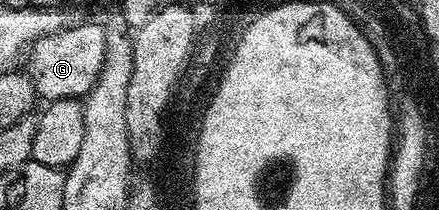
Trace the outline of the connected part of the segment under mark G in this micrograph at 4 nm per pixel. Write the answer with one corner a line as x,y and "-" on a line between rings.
86,22
83,26
72,26
60,29
55,34
46,34
40,40
36,40
28,51
26,66
24,62
24,70
32,80
35,95
39,99
46,98
47,103
61,98
81,99
89,94
104,64
106,26
102,24
97,26
94,22

